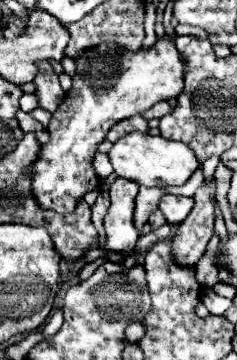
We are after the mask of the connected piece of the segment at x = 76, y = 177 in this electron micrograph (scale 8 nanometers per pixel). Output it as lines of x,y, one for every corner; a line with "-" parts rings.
170,35
158,37
150,49
138,49
134,53
112,41
100,43
98,47
84,49
74,61
76,75
72,77
72,89
52,113
48,125
52,141
42,145
36,165
32,165
32,193
44,209
58,213
72,213
84,193
100,187
92,157
114,123
142,113
158,101
178,97
184,89
186,59

